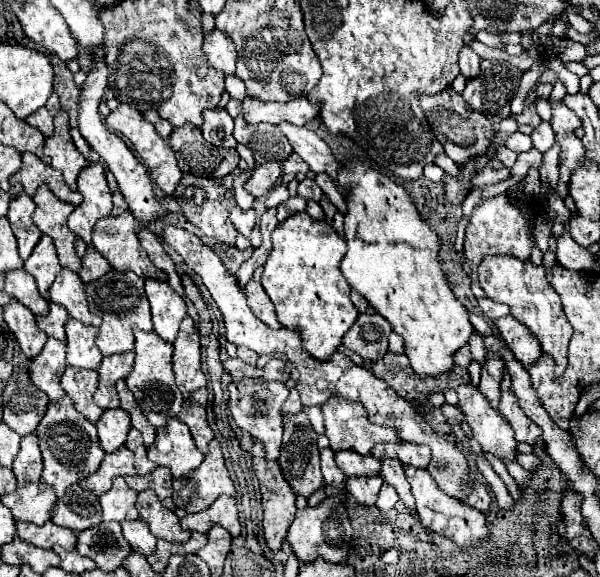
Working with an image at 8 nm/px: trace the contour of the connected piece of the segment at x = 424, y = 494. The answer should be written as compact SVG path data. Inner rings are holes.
M404 464L404 474L408 476L408 482L410 482L410 486L412 486L412 496L414 496L414 500L416 500L416 510L418 510L422 522L424 522L430 530L448 536L448 538L450 538L452 542L456 542L458 546L470 546L470 544L474 544L476 540L490 536L490 532L488 532L488 528L486 528L486 516L484 516L480 510L470 508L468 504L464 504L464 502L460 502L460 500L456 500L456 498L444 494L444 492L436 486L436 482L434 482L432 476L428 474L428 470L408 468L408 464Z

